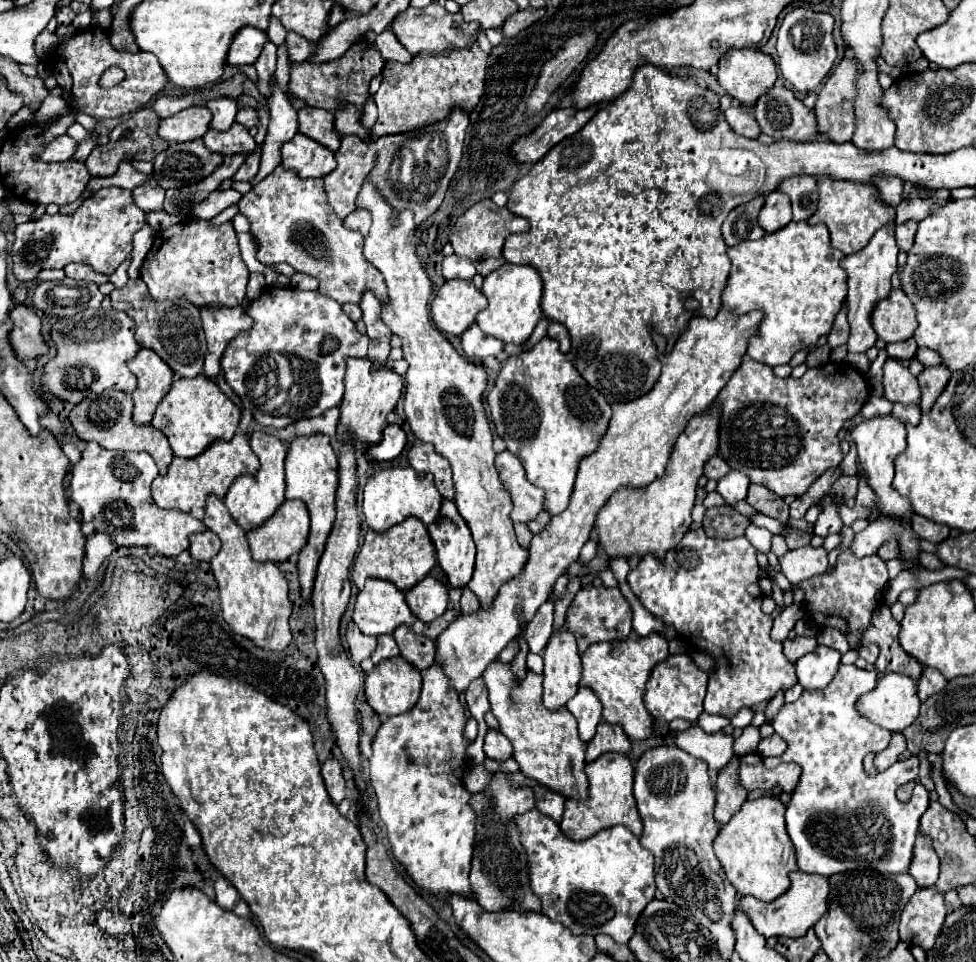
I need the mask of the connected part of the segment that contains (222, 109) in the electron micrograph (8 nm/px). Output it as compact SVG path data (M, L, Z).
M211 99L207 103L207 109L213 113L213 129L215 131L227 131L231 129L235 115L237 115L237 103L233 99Z

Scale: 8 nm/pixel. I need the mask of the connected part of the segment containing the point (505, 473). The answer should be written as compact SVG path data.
M509 451L499 453L495 459L495 465L513 501L511 519L519 523L529 523L539 515L539 511L543 511L545 491L527 481L521 461Z

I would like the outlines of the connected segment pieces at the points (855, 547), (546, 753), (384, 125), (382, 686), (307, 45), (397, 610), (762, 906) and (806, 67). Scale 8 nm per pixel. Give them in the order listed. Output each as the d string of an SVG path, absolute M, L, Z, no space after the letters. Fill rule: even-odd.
M879 517L877 521L871 521L867 529L863 529L861 533L855 533L855 539L851 543L851 553L857 557L867 557L867 555L875 555L877 549L893 535L899 533L901 523L895 521L893 517Z
M493 661L485 669L483 679L485 679L485 685L489 689L491 711L499 719L501 733L507 735L511 745L513 745L513 759L519 763L521 773L525 777L533 779L535 783L539 783L541 787L545 787L549 791L555 791L555 793L559 793L567 799L579 799L579 801L587 799L589 797L589 783L587 783L587 775L585 775L585 749L587 749L587 745L581 743L581 739L577 735L577 721L567 709L549 711L541 703L541 691L543 691L541 689L541 675L529 671L523 681L517 681L509 663Z
M477 43L471 49L453 49L439 55L419 53L409 65L387 61L383 69L383 83L373 95L379 119L371 129L371 137L377 139L383 135L423 129L435 121L447 119L447 113L451 113L455 105L463 107L465 113L471 113L485 89L485 69L487 55Z
M403 657L377 663L365 679L367 703L381 715L393 717L413 709L421 693L421 673Z
M287 33L287 57L289 57L289 63L307 61L307 57L313 55L315 47L317 47L317 43L305 41L297 33Z
M369 579L357 595L353 621L365 635L383 635L393 633L399 625L411 629L417 617L411 613L401 589L395 589L389 581Z
M797 871L797 873L791 873L789 877L791 877L789 891L771 903L755 901L755 897L739 899L739 907L747 909L747 915L751 917L757 933L761 933L767 939L769 937L793 937L793 939L803 937L827 909L829 885L823 875L807 875L807 873Z
M795 7L785 15L777 35L777 53L781 73L793 85L793 89L801 93L815 91L831 71L833 61L837 57L833 41L833 23L835 21L829 13L815 13L807 7Z

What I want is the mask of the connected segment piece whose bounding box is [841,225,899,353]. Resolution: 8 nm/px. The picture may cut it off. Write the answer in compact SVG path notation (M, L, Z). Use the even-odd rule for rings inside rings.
M895 225L883 227L879 229L879 233L875 233L871 237L871 241L867 243L865 249L861 249L859 253L847 255L841 263L841 267L847 271L847 319L851 325L851 337L847 343L849 353L865 353L867 349L871 349L877 341L877 333L871 325L871 313L875 309L875 305L883 299L889 297L891 293L891 275L897 271L897 245L895 245Z

